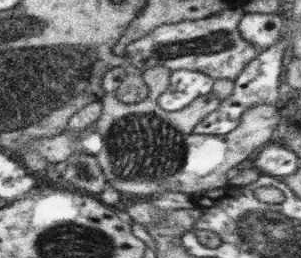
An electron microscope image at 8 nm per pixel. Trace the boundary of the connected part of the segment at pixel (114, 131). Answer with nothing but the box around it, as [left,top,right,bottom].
[29,65,282,196]

